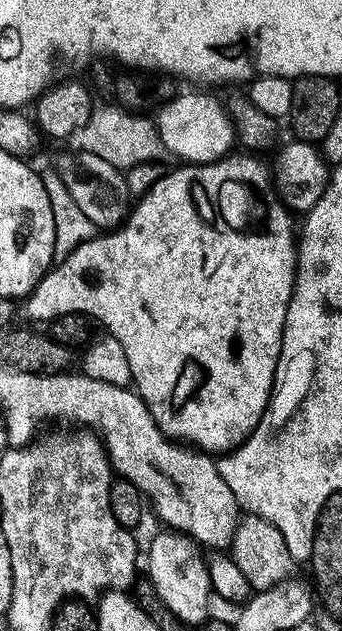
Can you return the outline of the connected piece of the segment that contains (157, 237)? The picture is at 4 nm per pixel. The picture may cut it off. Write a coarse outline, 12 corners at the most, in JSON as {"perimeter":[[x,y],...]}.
{"perimeter":[[261,156],[182,163],[25,298],[166,436],[260,423],[298,277]]}

